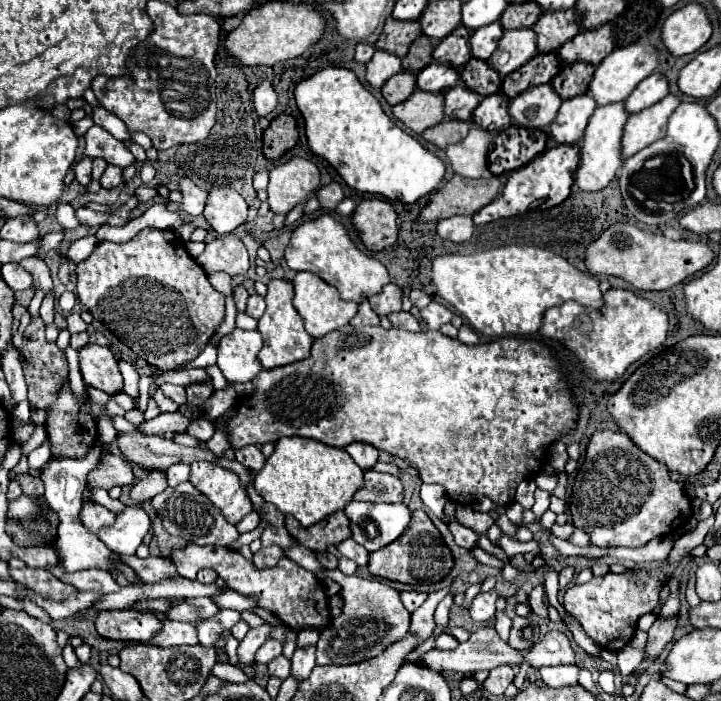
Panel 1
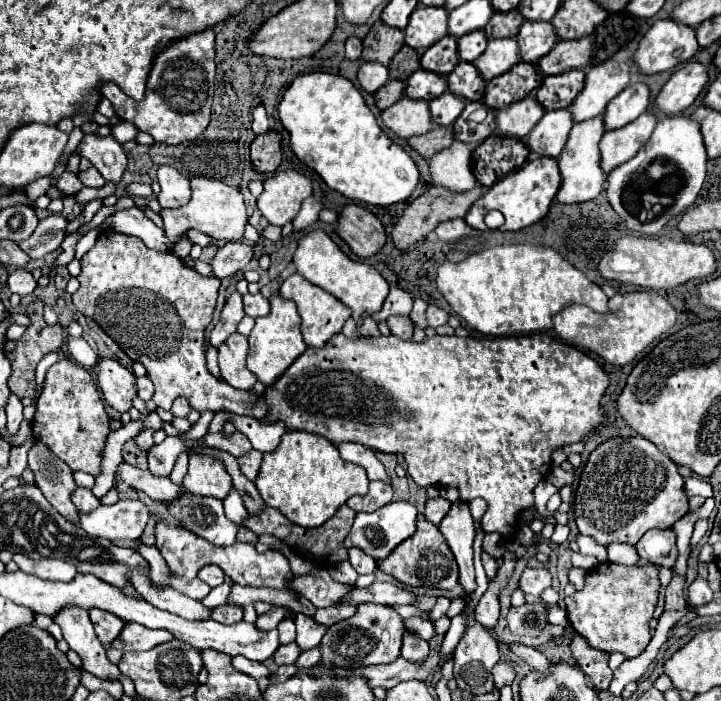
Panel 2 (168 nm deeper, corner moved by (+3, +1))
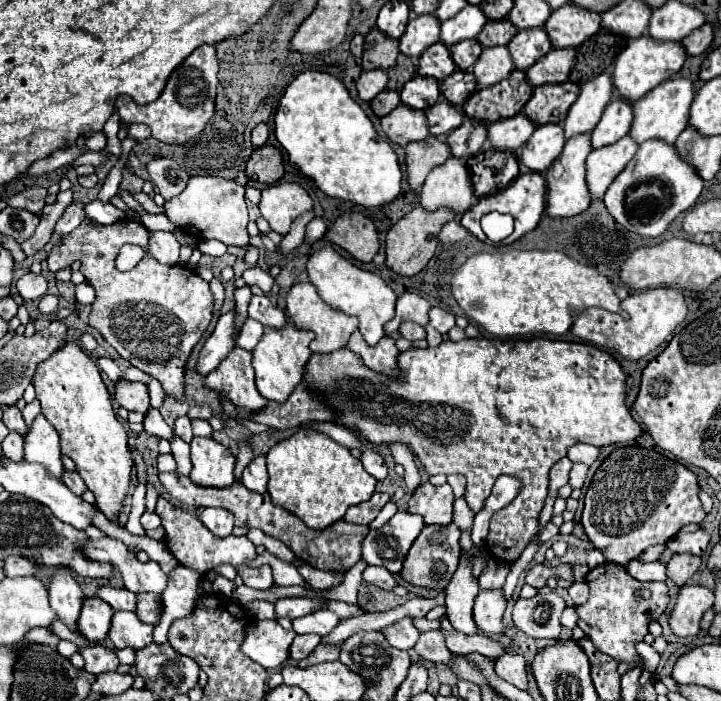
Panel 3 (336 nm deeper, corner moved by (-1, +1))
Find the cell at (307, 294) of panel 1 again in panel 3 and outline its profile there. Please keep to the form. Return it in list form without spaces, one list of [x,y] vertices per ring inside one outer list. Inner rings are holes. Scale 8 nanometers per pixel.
[[[297,283],[291,287],[289,295],[287,295],[287,313],[289,313],[289,319],[293,321],[293,325],[297,329],[309,329],[315,333],[315,339],[311,343],[311,351],[313,353],[321,353],[321,355],[327,355],[327,353],[333,353],[341,347],[347,345],[351,333],[357,329],[359,321],[357,317],[349,317],[345,313],[339,313],[335,309],[331,309],[317,293],[317,289],[311,285],[311,283]]]

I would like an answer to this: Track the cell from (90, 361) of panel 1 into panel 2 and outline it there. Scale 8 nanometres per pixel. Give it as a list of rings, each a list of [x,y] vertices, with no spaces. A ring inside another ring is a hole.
[[[99,359],[97,365],[93,367],[93,371],[95,371],[95,375],[97,375],[97,385],[99,385],[105,401],[107,401],[113,409],[117,409],[119,413],[131,409],[131,401],[135,399],[137,391],[135,391],[135,375],[133,375],[129,369],[125,369],[125,367],[123,367],[119,361],[115,361],[115,359]]]

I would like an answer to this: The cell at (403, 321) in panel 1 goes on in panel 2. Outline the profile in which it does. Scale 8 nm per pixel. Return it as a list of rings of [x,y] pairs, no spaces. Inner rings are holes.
[[[389,317],[387,325],[389,325],[391,333],[401,339],[411,339],[411,335],[413,335],[413,325],[411,325],[409,317]]]

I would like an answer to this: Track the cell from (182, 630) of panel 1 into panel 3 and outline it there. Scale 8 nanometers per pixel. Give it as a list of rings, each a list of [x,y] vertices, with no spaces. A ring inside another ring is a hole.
[[[113,613],[111,629],[107,633],[115,649],[143,649],[153,641],[153,627],[141,623],[135,613]]]

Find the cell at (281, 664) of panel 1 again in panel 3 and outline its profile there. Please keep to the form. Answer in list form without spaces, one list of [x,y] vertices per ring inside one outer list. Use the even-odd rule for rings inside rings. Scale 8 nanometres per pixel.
[[[307,633],[307,635],[297,635],[295,639],[293,639],[293,645],[291,645],[291,659],[295,659],[295,661],[301,661],[301,659],[305,659],[317,645],[319,645],[319,641],[321,641],[321,637],[319,635],[311,635],[311,633]]]

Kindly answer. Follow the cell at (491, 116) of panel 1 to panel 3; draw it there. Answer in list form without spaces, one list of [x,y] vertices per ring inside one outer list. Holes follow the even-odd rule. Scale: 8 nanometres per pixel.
[[[465,117],[461,127],[453,129],[447,135],[447,145],[451,149],[451,155],[461,159],[461,157],[477,155],[481,145],[485,143],[485,139],[487,139],[487,125]]]

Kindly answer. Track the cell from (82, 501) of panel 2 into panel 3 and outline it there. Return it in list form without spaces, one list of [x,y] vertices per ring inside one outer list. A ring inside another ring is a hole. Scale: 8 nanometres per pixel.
[[[63,471],[63,477],[61,477],[61,481],[75,493],[75,495],[83,495],[85,491],[87,491],[87,487],[85,487],[85,483],[83,483],[83,479],[75,473],[75,471]]]

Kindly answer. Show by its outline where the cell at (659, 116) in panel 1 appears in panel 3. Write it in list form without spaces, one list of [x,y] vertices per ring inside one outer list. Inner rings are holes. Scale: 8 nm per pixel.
[[[625,135],[615,145],[601,147],[601,149],[589,153],[589,157],[585,161],[585,169],[587,169],[587,187],[589,187],[591,197],[599,199],[605,195],[605,191],[613,183],[613,179],[633,159],[637,147],[639,145],[635,141],[631,141],[629,135]]]

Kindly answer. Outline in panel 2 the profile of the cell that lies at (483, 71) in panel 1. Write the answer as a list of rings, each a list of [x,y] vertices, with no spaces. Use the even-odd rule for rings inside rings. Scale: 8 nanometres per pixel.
[[[461,61],[451,71],[451,75],[447,75],[447,85],[449,85],[451,93],[465,97],[469,101],[481,101],[485,95],[485,87],[487,87],[485,79],[477,71],[477,67],[467,61]]]

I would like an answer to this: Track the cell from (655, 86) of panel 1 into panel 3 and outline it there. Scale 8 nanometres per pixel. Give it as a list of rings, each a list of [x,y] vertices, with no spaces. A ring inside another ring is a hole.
[[[621,99],[611,101],[605,107],[603,117],[597,123],[597,127],[591,131],[591,147],[601,149],[605,145],[613,145],[615,141],[619,141],[621,137],[629,133],[631,121],[633,121],[631,105]]]

